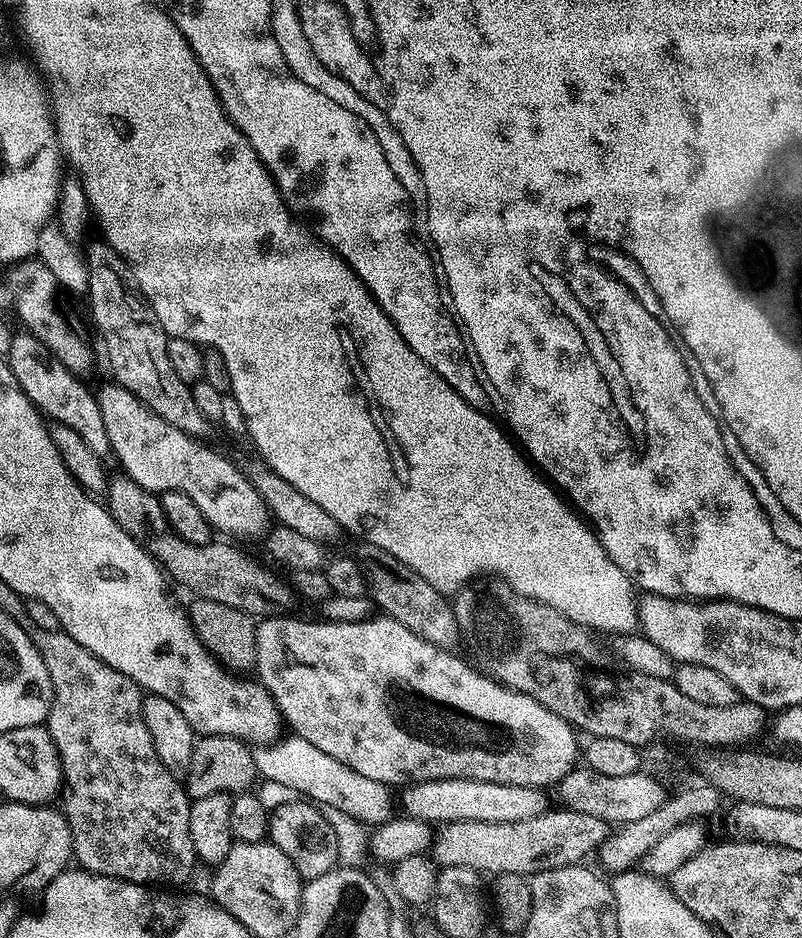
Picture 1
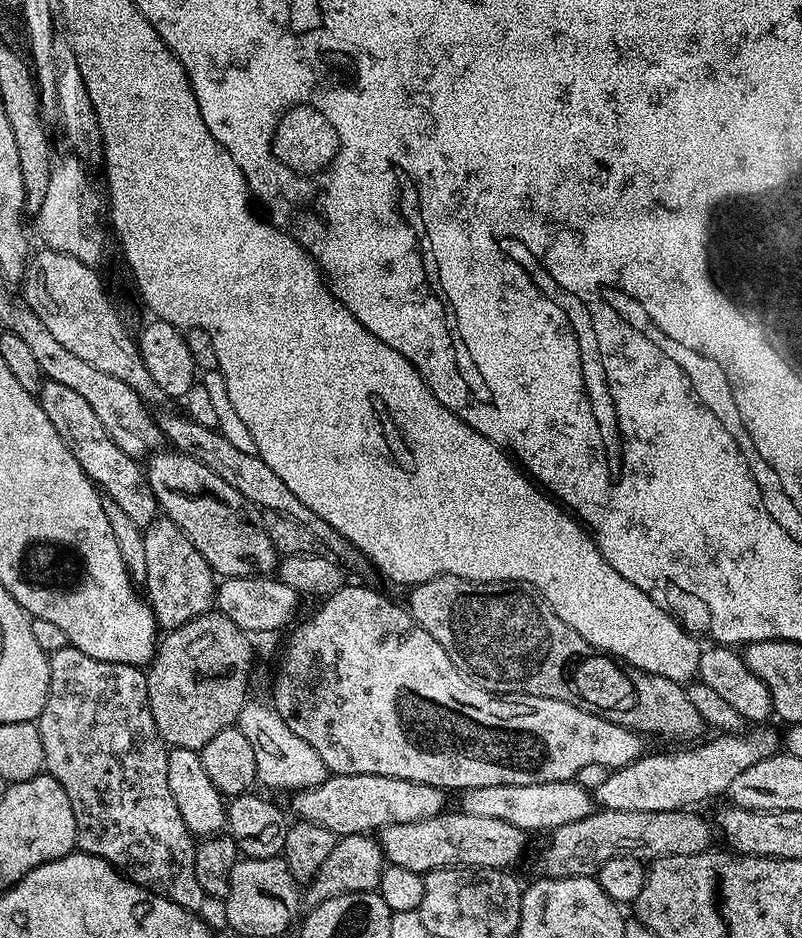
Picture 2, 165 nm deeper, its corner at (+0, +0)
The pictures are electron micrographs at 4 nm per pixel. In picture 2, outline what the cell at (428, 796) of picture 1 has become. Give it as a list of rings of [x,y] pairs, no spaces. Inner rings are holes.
[[[354,774],[353,776],[329,775],[316,788],[305,788],[291,797],[292,808],[299,819],[309,820],[312,824],[321,824],[330,830],[333,836],[359,836],[372,834],[386,826],[394,826],[398,822],[418,822],[426,818],[434,818],[445,811],[445,789],[438,786],[426,786],[426,782],[410,782],[406,778],[386,778],[382,774]]]

